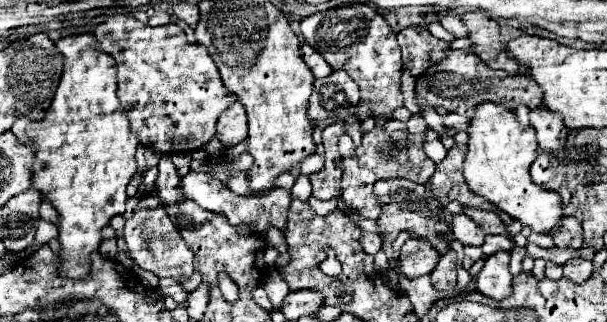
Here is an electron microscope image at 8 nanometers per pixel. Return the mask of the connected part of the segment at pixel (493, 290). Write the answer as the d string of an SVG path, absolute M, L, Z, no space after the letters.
M497 252L495 256L487 258L477 276L477 292L493 300L503 300L511 294L511 286L513 276L509 272L509 252Z

